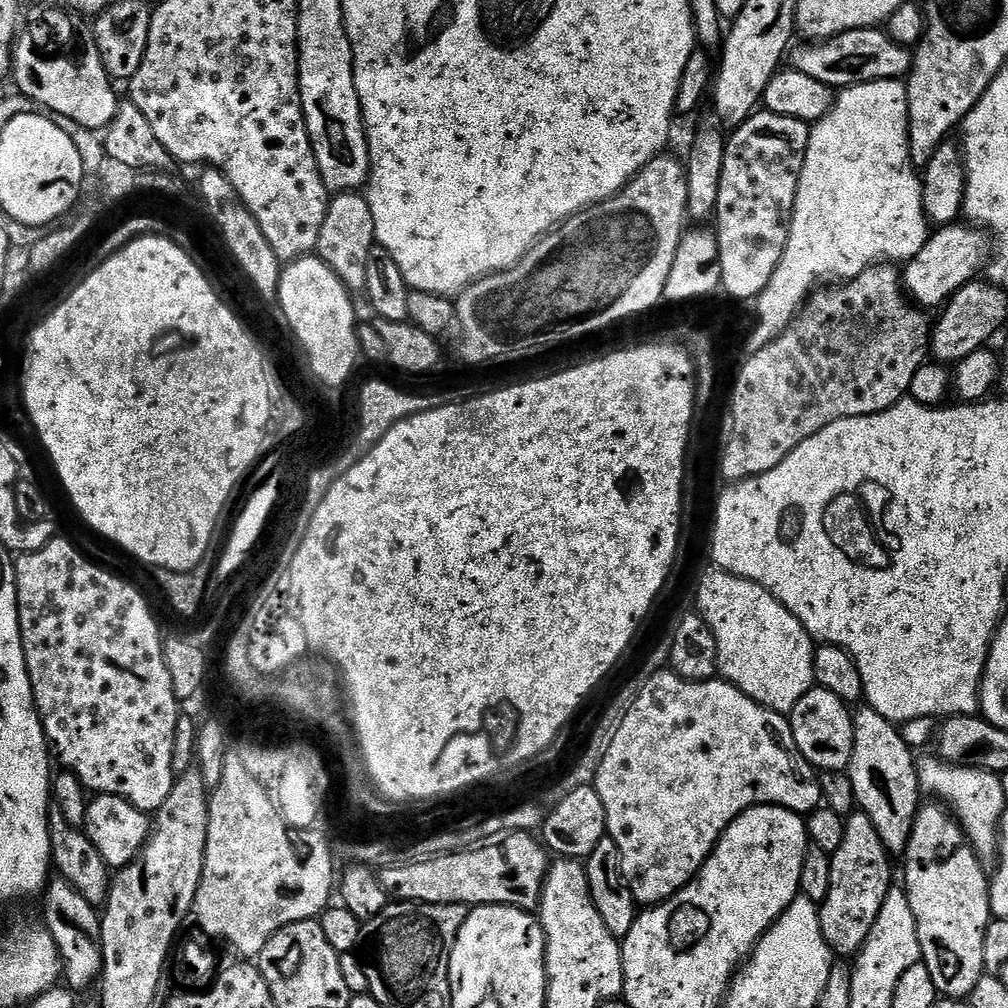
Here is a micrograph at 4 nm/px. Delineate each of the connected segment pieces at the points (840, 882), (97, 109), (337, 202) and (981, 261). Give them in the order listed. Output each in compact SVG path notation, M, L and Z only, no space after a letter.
M853 812L845 819L844 825L846 836L842 838L842 846L831 853L830 890L818 907L822 934L833 953L840 958L852 958L866 942L874 918L878 918L878 910L882 910L882 902L893 883L893 857L865 812Z
M36 4L27 9L28 25L19 29L16 42L12 50L11 79L16 79L19 95L30 98L41 109L51 114L62 114L78 126L86 126L93 130L107 129L114 118L118 97L114 89L114 82L106 74L102 66L102 58L98 58L98 46L94 42L89 25L83 24L79 15L73 14L67 7L55 8L52 4Z
M359 191L333 195L328 202L326 222L322 222L322 234L318 238L316 252L336 272L349 290L364 288L366 262L375 244L374 218L370 214L367 195Z
M957 222L937 227L918 250L914 259L902 268L902 279L907 292L921 309L939 309L953 294L973 283L990 260L990 236L987 231L968 222Z

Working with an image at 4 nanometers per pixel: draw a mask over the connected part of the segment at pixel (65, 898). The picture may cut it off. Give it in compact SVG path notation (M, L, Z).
M61 878L49 879L43 896L42 923L58 946L63 983L73 992L83 993L83 988L91 984L93 987L99 981L100 968L104 965L99 939L92 933L92 916L98 911L97 905L87 901L70 882Z

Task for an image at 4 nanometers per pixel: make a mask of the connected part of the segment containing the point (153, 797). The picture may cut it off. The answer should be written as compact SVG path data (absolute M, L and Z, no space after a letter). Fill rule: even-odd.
M53 538L42 550L25 552L14 560L16 569L16 593L18 594L18 622L20 637L26 658L26 670L30 678L30 686L34 694L34 707L40 715L44 727L44 737L48 740L51 755L61 760L63 767L78 777L85 789L92 794L120 796L128 800L135 808L152 814L166 802L173 784L176 783L174 766L174 738L176 723L179 722L182 709L176 699L174 688L170 682L170 672L166 670L164 661L164 640L160 636L160 628L152 617L152 608L144 601L144 596L132 584L127 584L120 576L99 568L92 560L87 560L68 540Z

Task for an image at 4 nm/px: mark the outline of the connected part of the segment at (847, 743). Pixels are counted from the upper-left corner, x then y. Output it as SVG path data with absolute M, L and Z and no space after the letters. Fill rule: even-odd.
M814 686L801 698L798 706L794 706L790 714L795 748L802 750L806 762L810 762L812 767L821 773L843 772L852 762L853 719L849 705L845 704L842 698L838 698L838 694L830 694L830 690Z

